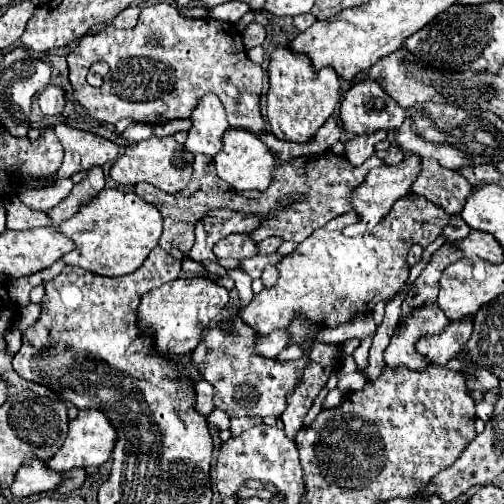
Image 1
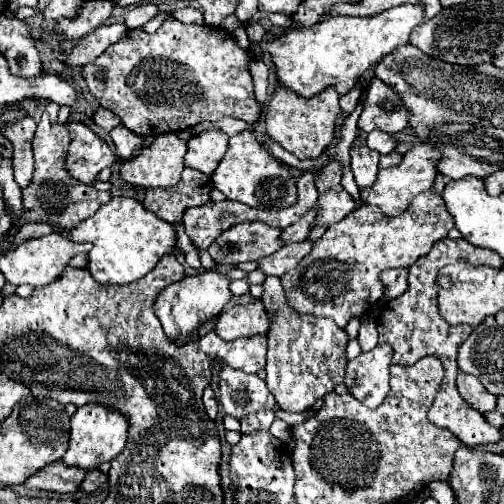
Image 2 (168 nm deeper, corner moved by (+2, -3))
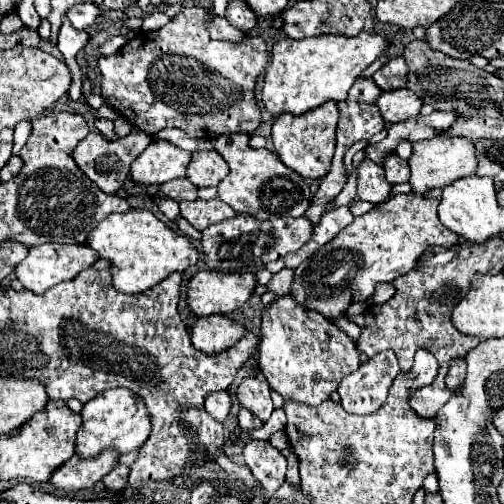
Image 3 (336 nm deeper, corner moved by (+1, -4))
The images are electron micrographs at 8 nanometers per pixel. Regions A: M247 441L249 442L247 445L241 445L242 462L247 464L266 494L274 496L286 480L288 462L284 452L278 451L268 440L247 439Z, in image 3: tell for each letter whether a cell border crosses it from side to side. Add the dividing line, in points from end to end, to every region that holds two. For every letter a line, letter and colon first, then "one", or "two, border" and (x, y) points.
A: one

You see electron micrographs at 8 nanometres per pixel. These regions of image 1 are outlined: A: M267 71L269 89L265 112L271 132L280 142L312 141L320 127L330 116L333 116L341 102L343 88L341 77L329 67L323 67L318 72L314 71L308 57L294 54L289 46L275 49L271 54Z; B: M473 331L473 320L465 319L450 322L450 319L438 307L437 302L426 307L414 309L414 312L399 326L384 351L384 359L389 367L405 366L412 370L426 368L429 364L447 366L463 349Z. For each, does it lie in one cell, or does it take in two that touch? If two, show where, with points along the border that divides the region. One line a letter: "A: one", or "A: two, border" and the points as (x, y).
A: one
B: two, border (451, 322), (436, 333), (422, 335), (413, 344), (413, 348), (429, 363)

